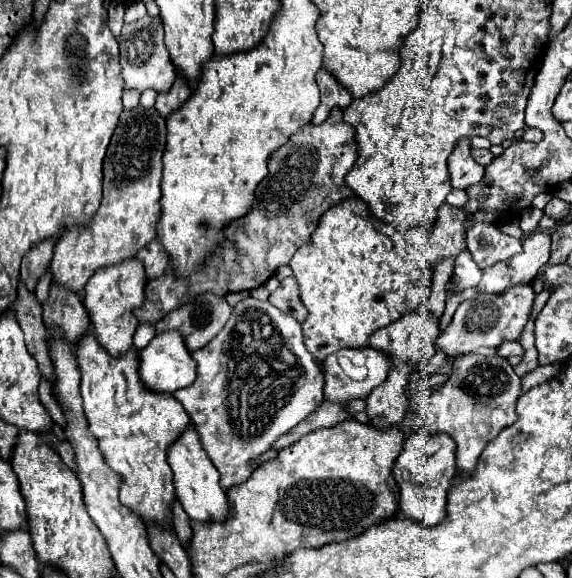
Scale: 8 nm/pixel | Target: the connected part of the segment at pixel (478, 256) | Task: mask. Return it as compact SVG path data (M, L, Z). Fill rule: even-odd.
M474 225L466 231L468 251L480 269L492 267L500 261L506 261L520 253L522 241L510 235L504 235L496 225Z

